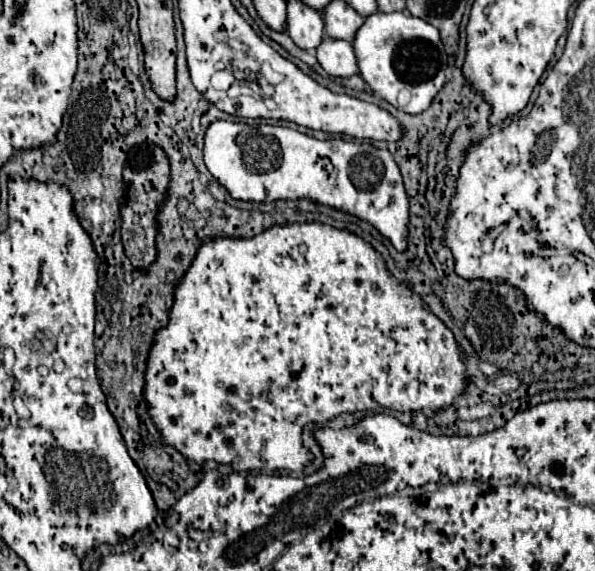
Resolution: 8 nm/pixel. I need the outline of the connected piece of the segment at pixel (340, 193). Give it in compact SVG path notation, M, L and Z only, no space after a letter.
M216 120L206 128L204 164L236 200L272 202L304 196L370 222L390 238L396 250L406 250L408 198L390 150L342 138L318 140L288 126L248 126L244 122Z

